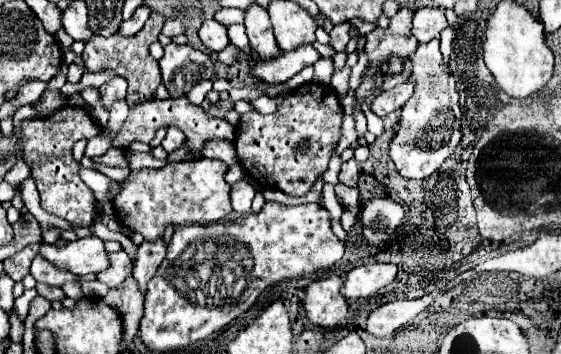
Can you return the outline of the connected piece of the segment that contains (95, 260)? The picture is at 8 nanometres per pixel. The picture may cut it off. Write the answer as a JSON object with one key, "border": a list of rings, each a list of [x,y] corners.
{"border":[[[98,237],[76,239],[64,247],[40,245],[40,255],[58,269],[66,269],[74,275],[100,273],[108,267],[108,253],[104,249],[104,241]]]}

